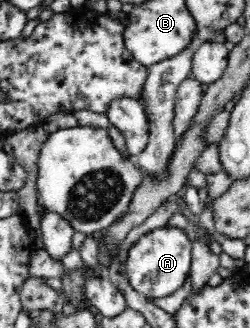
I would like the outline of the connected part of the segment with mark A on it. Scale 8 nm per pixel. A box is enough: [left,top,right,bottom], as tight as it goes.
[124,225,192,298]

